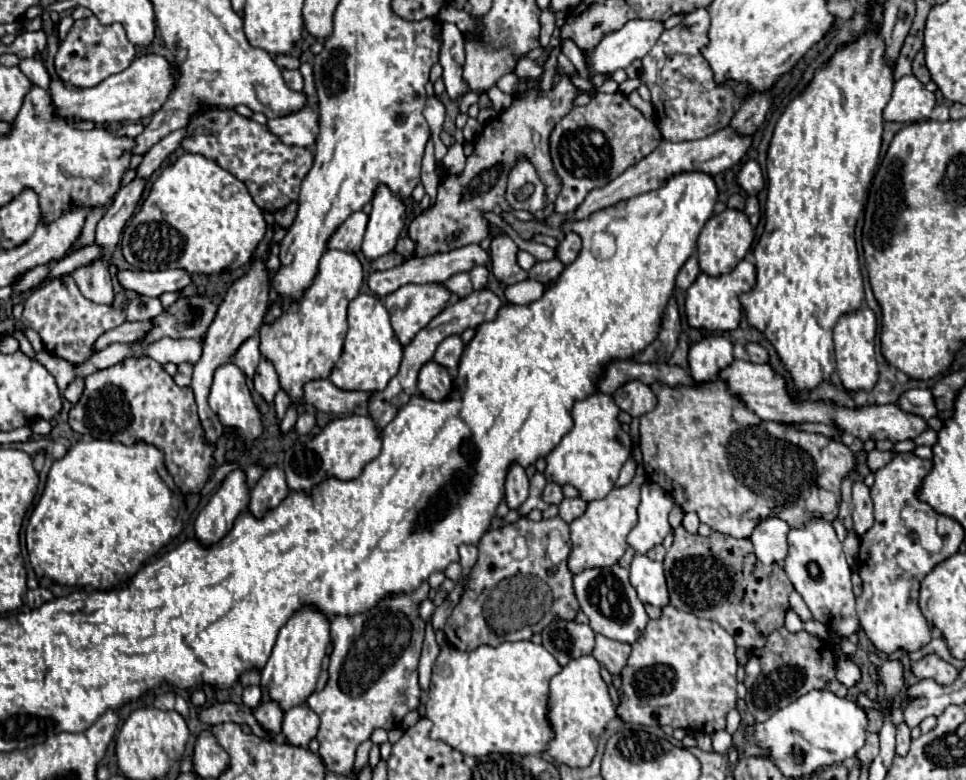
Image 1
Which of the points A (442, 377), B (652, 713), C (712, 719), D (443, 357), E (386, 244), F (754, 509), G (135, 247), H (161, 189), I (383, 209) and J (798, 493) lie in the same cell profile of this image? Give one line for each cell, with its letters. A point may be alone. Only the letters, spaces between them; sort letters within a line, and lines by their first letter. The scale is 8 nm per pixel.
A
B C
D
E I
F J
G H

